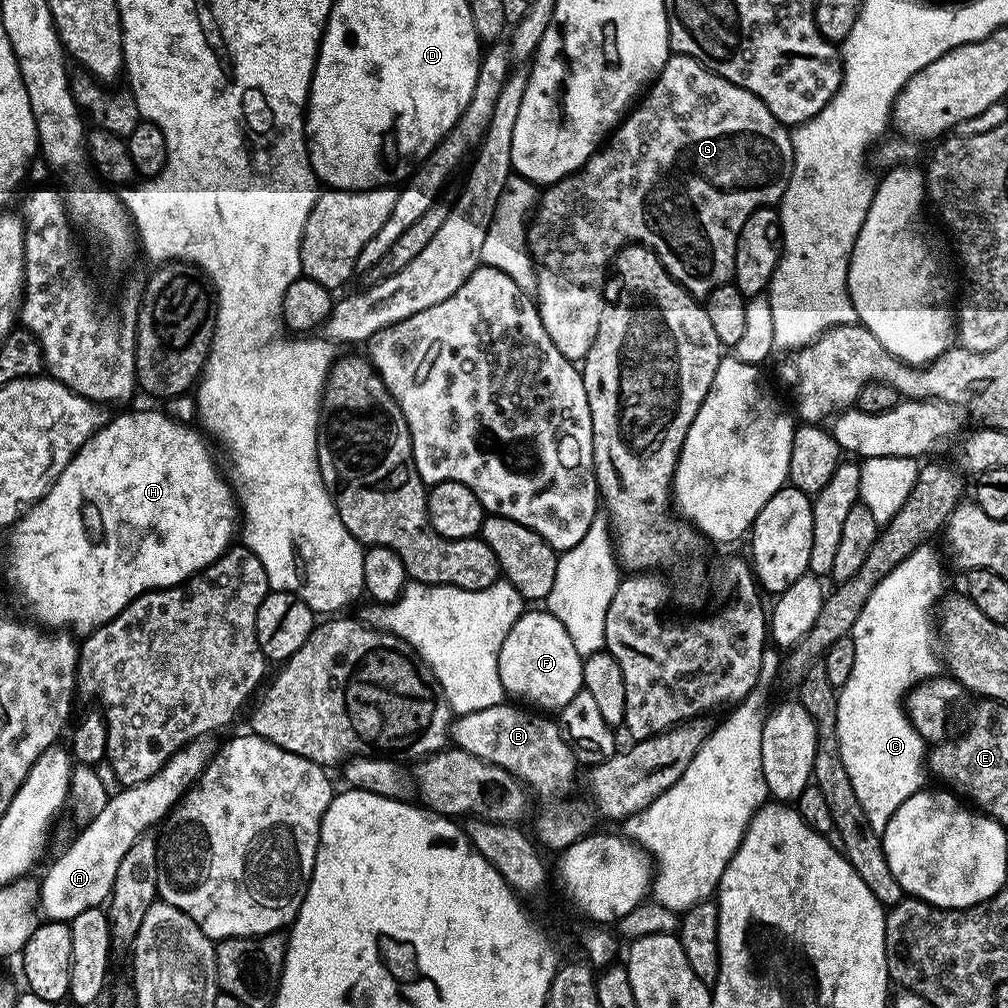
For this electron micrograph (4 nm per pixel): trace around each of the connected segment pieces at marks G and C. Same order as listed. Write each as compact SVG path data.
M679 54L669 55L664 68L643 93L639 103L620 121L607 143L576 172L571 172L566 178L547 185L539 193L538 203L528 226L528 253L532 255L532 263L536 265L534 303L540 312L542 326L546 326L546 334L550 334L550 342L554 342L554 346L558 346L560 353L568 360L583 361L590 346L594 346L598 322L602 322L604 285L610 276L610 265L618 253L629 244L643 244L645 248L650 249L662 262L662 266L666 266L668 273L691 296L707 298L714 290L718 290L718 286L729 283L736 271L736 243L742 226L746 226L746 218L750 218L750 214L756 208L779 205L781 198L784 197L784 191L788 189L793 166L794 150L789 129L776 120L774 114L770 114L770 110L758 97L750 94L750 90L742 90L742 86L734 86L734 82L726 82L726 78L714 74L694 58Z
M928 547L914 549L906 559L895 564L866 598L850 633L854 642L854 670L850 670L850 678L846 678L844 685L838 689L836 698L836 733L842 762L846 765L850 786L854 786L854 794L858 794L858 802L862 802L862 810L866 810L866 818L870 818L870 826L881 834L886 830L894 810L898 810L906 798L925 787L926 743L908 720L905 701L916 685L942 672L933 620L934 609L945 591L944 576L940 573L940 560L935 550Z

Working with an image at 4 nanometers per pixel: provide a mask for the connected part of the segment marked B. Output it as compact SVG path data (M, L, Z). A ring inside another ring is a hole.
M508 703L457 715L450 729L451 743L494 766L502 766L502 770L518 778L525 788L535 795L537 792L542 799L562 799L576 776L578 761L572 745L564 738L561 725L551 715L536 710L527 712L519 703Z

